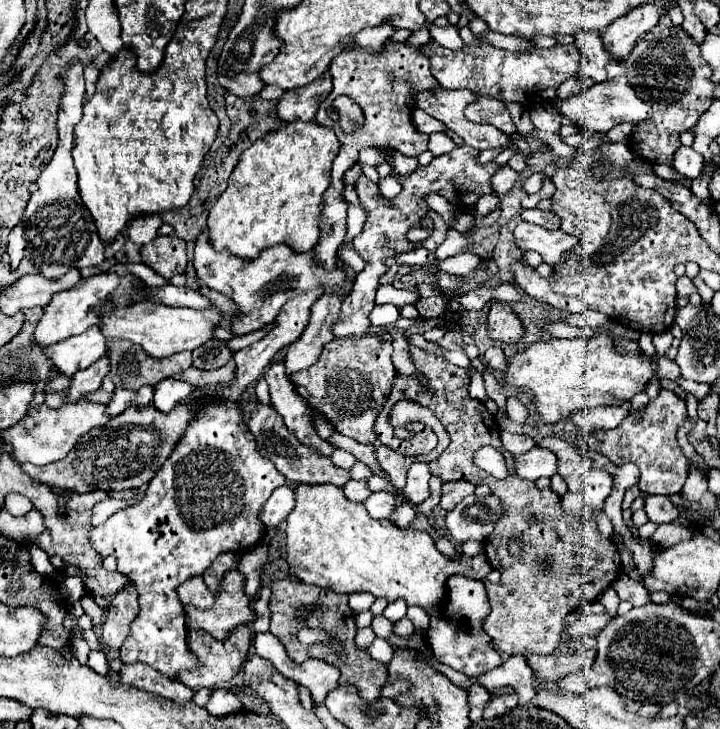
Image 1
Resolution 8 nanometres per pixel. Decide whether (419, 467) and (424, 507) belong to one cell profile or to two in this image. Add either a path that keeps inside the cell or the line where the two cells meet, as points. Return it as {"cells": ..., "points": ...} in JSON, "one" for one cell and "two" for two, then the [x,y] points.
{"cells":"two","points":[[414,506],[420,504],[420,502],[424,502],[424,500],[426,500],[426,498],[430,496],[429,481],[431,480],[431,477],[433,475]]}

